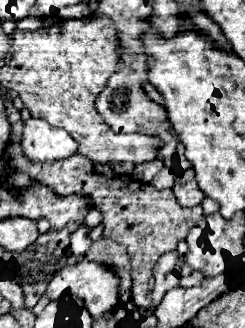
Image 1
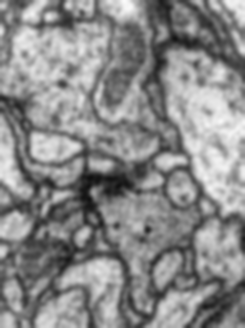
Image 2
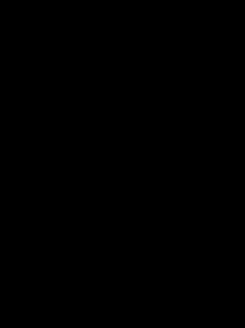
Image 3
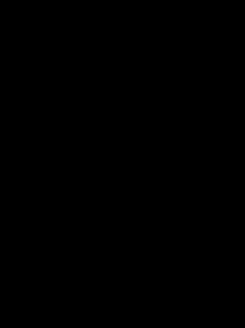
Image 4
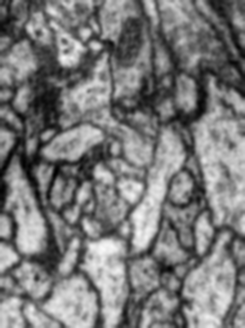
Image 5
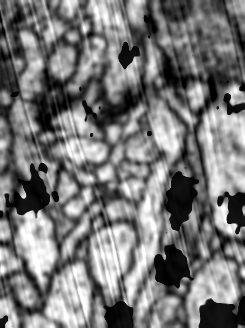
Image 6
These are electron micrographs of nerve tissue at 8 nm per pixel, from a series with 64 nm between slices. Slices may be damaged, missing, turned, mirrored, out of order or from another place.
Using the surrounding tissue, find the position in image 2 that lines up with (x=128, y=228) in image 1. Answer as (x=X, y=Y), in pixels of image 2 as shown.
(x=126, y=230)

